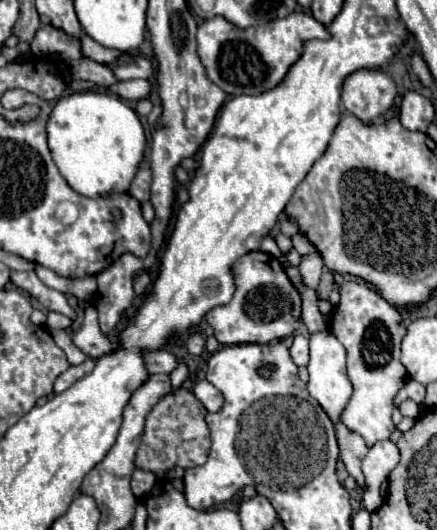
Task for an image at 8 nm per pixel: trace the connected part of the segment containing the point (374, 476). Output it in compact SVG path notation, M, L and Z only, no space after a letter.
M391 441L375 443L363 459L363 475L365 475L365 489L363 489L363 507L367 511L379 509L383 503L381 499L381 483L387 479L389 471L395 469L399 463L399 451Z

